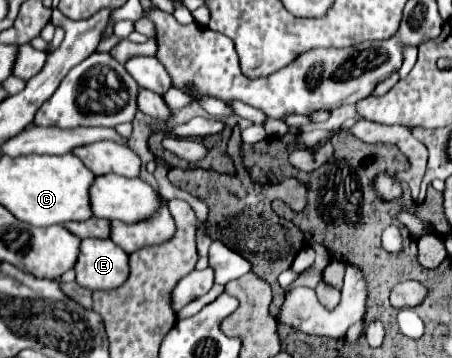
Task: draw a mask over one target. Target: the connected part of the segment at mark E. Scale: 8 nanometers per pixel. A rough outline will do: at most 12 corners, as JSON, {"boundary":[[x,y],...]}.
{"boundary":[[82,240],[76,284],[96,292],[128,280],[128,256],[112,240]]}

